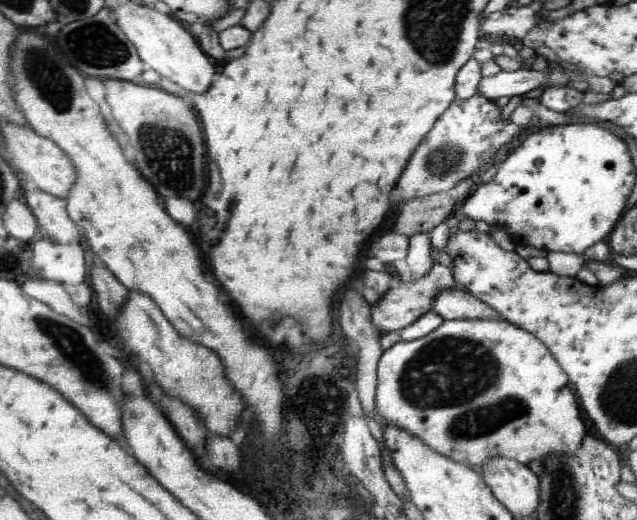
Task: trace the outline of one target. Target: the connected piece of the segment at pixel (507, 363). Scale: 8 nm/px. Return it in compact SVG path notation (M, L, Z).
M448 319L444 320L432 333L421 339L414 339L410 342L400 341L383 350L377 366L376 413L385 421L391 421L408 434L420 438L426 446L431 447L444 457L449 457L456 463L462 463L469 467L472 467L472 465L482 466L489 457L499 455L500 457L515 459L528 466L531 461L545 461L545 457L551 455L551 453L574 455L579 450L584 436L586 436L586 423L584 423L584 419L580 414L580 401L577 399L576 394L568 388L568 383L569 377L564 374L548 348L528 331L518 328L504 319L500 321Z

